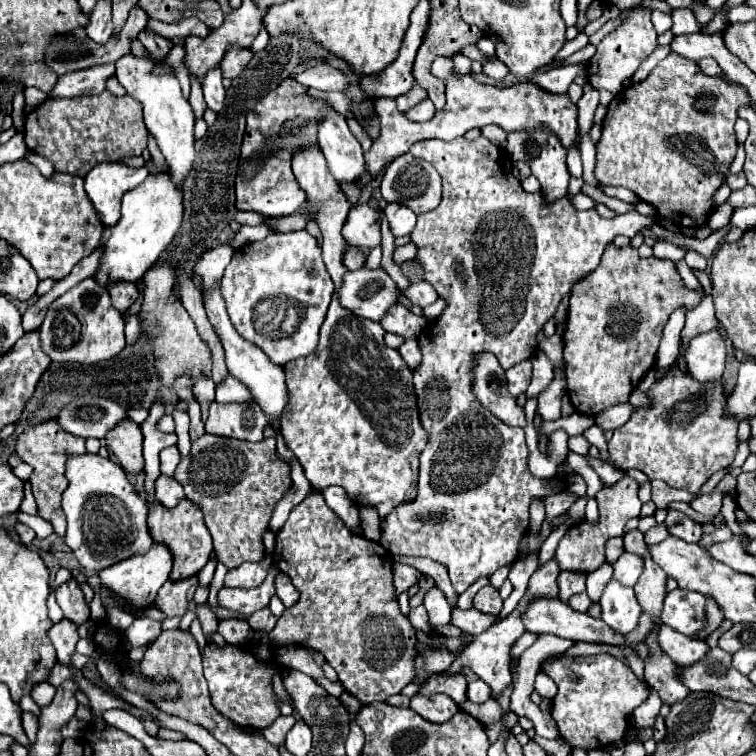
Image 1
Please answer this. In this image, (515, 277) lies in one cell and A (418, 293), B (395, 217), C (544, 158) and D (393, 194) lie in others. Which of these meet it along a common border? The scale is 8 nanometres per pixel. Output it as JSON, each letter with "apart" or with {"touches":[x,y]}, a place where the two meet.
{"A":{"touches":[432,287]},"B":{"touches":[415,224]},"C":{"touches":[547,203]},"D":{"touches":[440,179]}}

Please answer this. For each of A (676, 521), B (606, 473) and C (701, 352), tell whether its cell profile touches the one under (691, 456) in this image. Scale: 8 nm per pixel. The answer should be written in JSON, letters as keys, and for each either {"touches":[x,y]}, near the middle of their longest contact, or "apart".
{"A":"apart","B":{"touches":[616,467]},"C":{"touches":[701,381]}}

